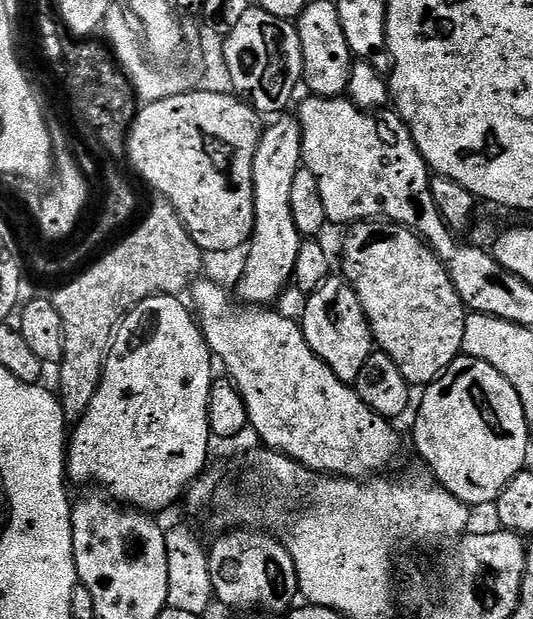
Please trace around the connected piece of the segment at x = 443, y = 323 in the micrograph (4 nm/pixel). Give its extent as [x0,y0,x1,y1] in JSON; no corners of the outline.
[342,219,466,386]

